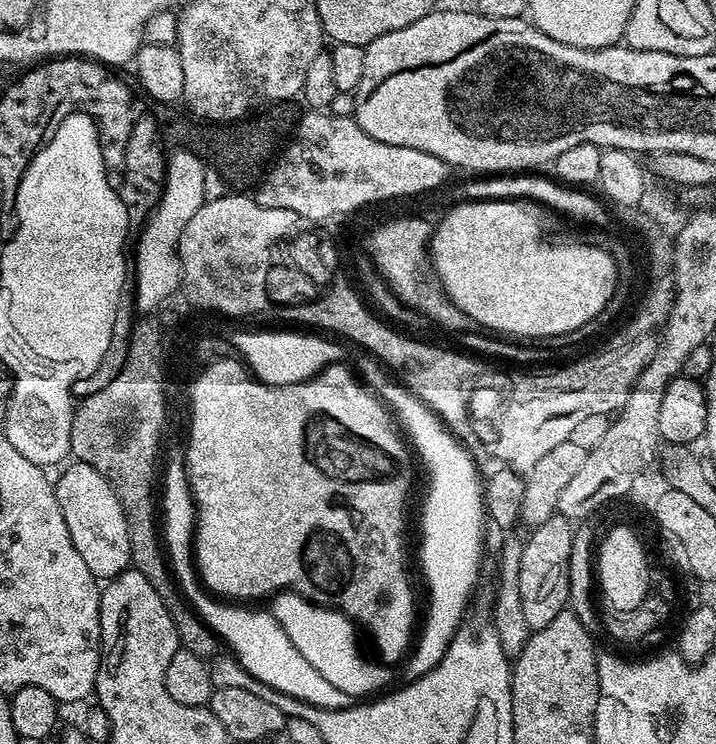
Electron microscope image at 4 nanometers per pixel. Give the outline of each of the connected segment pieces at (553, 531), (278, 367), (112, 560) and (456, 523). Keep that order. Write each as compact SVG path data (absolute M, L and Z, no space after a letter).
M559 514L546 518L546 522L527 533L522 562L518 566L518 590L522 594L522 611L526 613L529 629L547 626L569 607L570 550L574 546L575 533L573 521Z
M258 330L254 334L234 334L230 338L230 343L257 379L276 387L301 383L304 374L318 374L329 364L335 363L338 358L330 352L330 344L326 339L296 332Z
M72 462L60 477L55 477L54 487L58 506L62 506L62 518L66 518L66 530L70 530L70 542L74 542L74 550L82 554L82 562L86 562L90 574L94 574L97 581L107 582L125 572L132 563L130 530L126 526L126 514L122 510L122 502L108 479L98 474L94 466Z
M371 363L364 368L363 379L367 387L374 390L375 395L391 409L394 416L396 411L395 419L404 423L403 431L406 436L408 431L407 439L419 463L421 460L428 471L428 497L424 500L424 517L420 520L420 528L424 531L420 564L428 579L428 596L432 599L432 605L428 608L424 629L421 632L419 629L414 651L406 660L407 679L413 681L425 676L446 654L450 642L461 627L460 619L468 604L468 595L476 584L476 575L480 572L480 531L484 524L486 528L482 476L476 473L477 461L444 427L444 423L403 384L393 379L379 363Z

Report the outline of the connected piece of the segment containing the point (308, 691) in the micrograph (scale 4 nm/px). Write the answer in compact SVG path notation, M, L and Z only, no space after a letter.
M183 459L172 460L165 472L163 469L162 488L163 484L162 540L166 545L166 556L170 561L175 583L186 597L187 603L194 606L204 623L223 643L225 640L232 647L229 648L231 655L239 660L240 665L251 676L266 682L266 686L270 686L275 692L290 694L302 702L313 704L315 708L338 710L353 707L354 697L338 690L338 686L330 686L330 682L326 682L326 678L322 678L322 674L318 674L318 670L314 670L314 666L310 666L310 662L306 662L306 658L298 654L298 646L294 646L294 642L286 638L286 630L282 630L282 626L272 617L271 611L255 612L252 606L237 606L232 602L221 602L202 590L198 569L194 563L196 505L192 499L192 490Z

